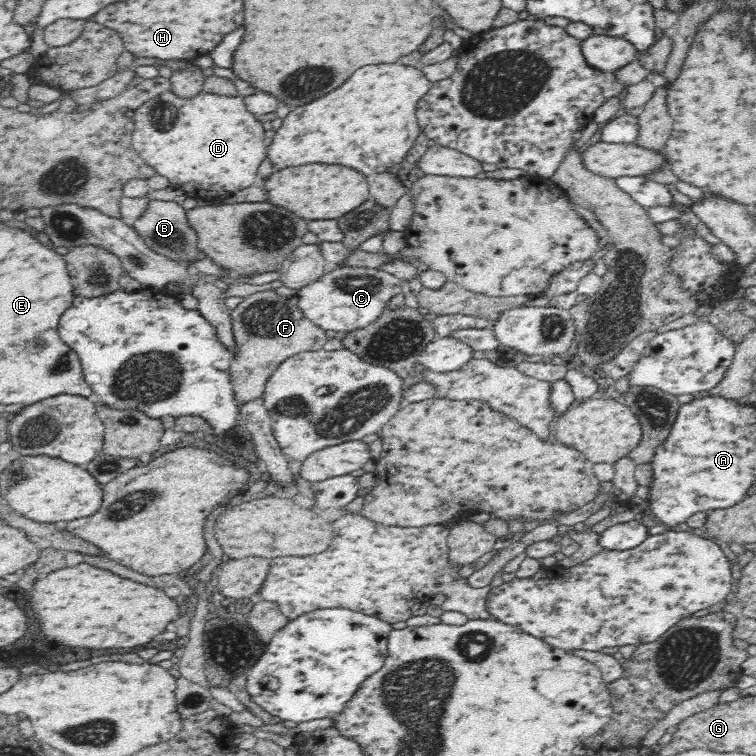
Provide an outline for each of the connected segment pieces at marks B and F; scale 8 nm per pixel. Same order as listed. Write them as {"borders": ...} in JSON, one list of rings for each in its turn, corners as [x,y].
{"borders":[[[[162,200],[148,201],[142,216],[131,222],[131,225],[144,238],[144,241],[150,245],[150,249],[160,254],[164,253],[166,257],[174,261],[188,264],[189,260],[193,261],[203,257],[197,247],[196,233],[187,225],[185,210],[181,204]]],[[[273,290],[244,297],[231,311],[231,325],[235,345],[228,371],[239,407],[263,399],[268,379],[284,360],[301,352],[322,350],[330,338],[303,315],[296,297],[279,297]]]]}

